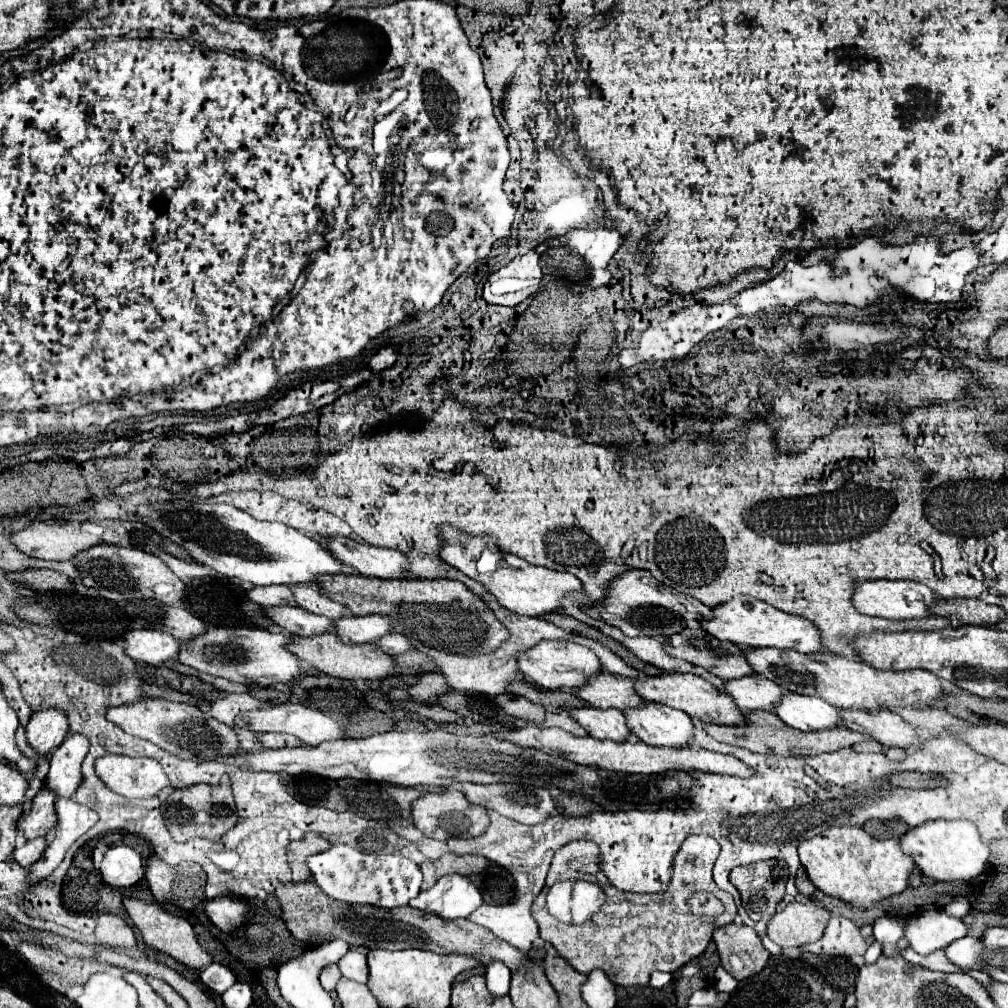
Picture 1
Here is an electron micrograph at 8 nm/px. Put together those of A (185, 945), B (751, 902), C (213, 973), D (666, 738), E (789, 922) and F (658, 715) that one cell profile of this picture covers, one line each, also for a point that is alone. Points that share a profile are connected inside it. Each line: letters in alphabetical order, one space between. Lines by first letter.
A
B
C
D F
E

